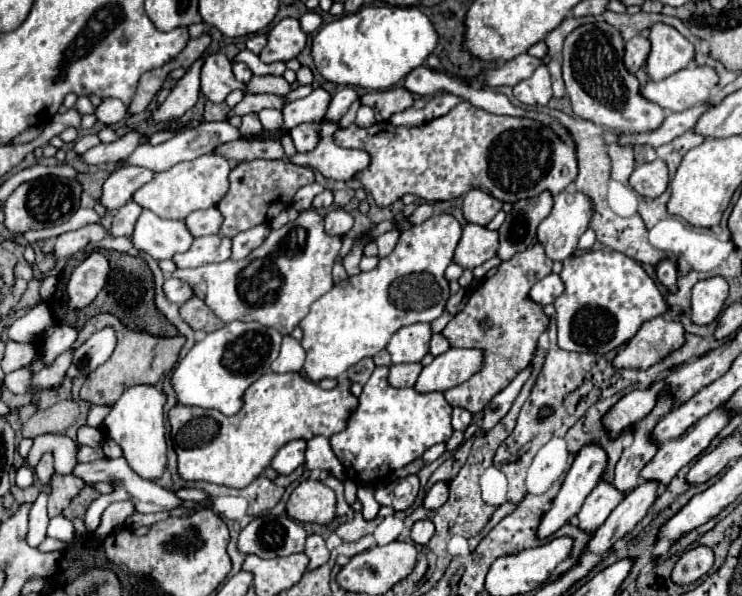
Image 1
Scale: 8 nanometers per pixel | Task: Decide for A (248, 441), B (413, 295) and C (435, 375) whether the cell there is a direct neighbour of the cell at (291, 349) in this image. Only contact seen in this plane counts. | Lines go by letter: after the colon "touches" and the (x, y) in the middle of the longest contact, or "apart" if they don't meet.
A: touches (286, 372)
B: touches (305, 355)
C: apart

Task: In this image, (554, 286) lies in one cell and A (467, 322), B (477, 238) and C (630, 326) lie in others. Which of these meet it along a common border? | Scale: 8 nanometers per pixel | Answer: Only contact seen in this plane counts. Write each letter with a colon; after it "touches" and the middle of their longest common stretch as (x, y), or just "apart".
A: touches (533, 285)
B: apart
C: touches (563, 286)

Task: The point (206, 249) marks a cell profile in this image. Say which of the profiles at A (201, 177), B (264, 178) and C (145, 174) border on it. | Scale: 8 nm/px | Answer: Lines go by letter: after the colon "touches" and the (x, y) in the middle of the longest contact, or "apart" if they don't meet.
A: apart
B: touches (224, 236)
C: apart

